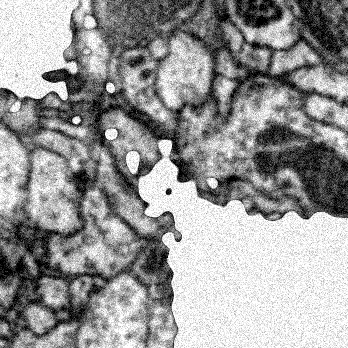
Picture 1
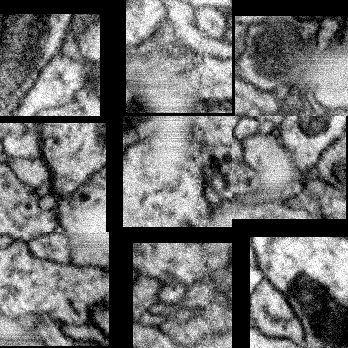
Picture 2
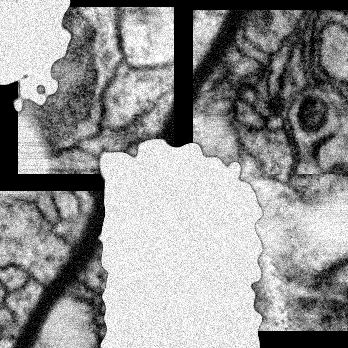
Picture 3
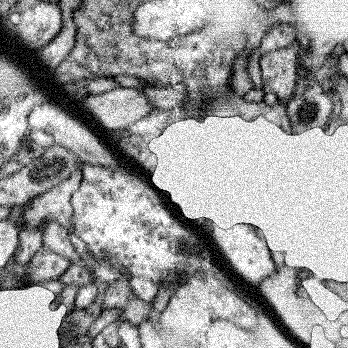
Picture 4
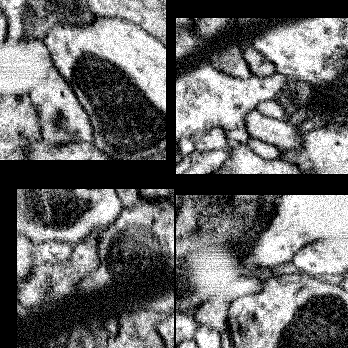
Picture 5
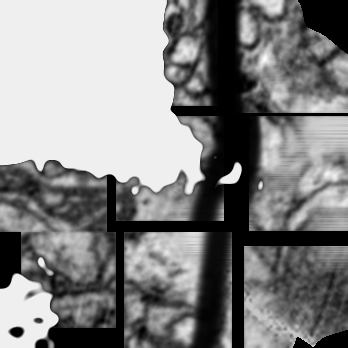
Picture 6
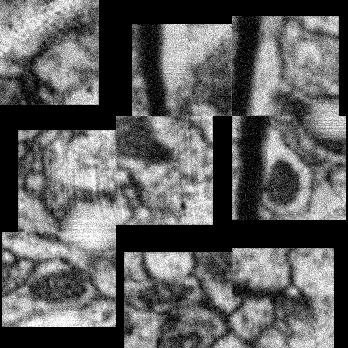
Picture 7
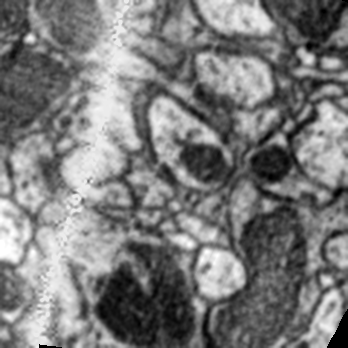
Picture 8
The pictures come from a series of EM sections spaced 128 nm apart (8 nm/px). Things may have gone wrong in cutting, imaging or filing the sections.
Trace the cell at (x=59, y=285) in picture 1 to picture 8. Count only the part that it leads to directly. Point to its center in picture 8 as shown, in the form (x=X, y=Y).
(x=339, y=151)

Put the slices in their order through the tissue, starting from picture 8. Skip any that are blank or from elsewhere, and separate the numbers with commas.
8, 1, 7, 4, 6, 3, 2, 5

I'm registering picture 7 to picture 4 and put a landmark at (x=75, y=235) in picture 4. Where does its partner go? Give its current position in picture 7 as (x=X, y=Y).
(x=285, y=280)

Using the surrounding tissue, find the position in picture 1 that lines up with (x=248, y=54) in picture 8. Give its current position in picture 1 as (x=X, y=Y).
(x=46, y=207)

